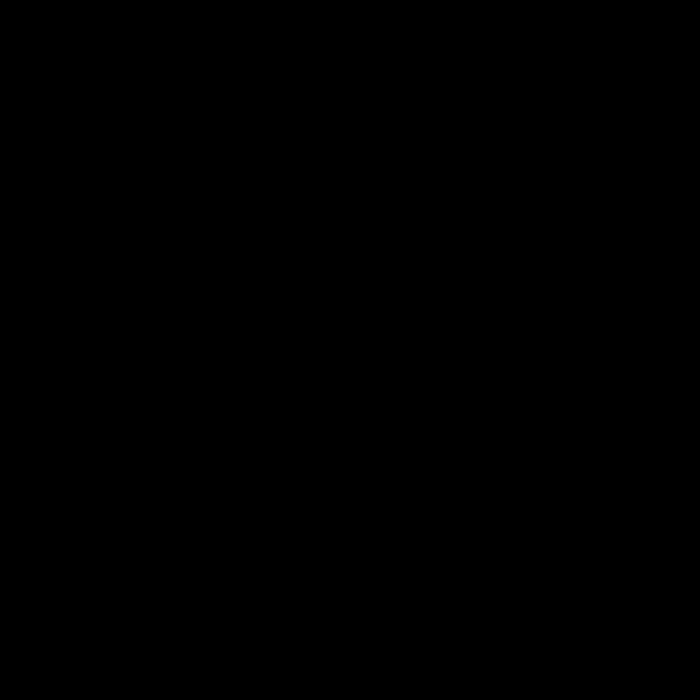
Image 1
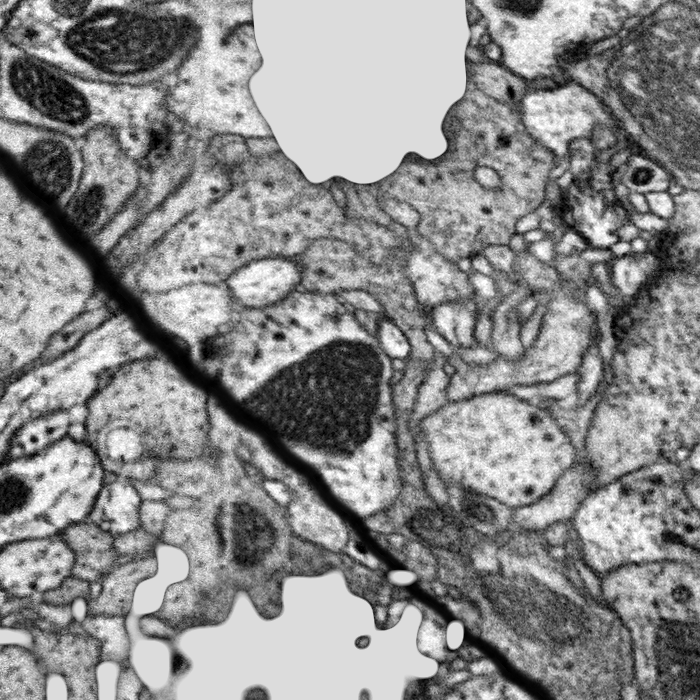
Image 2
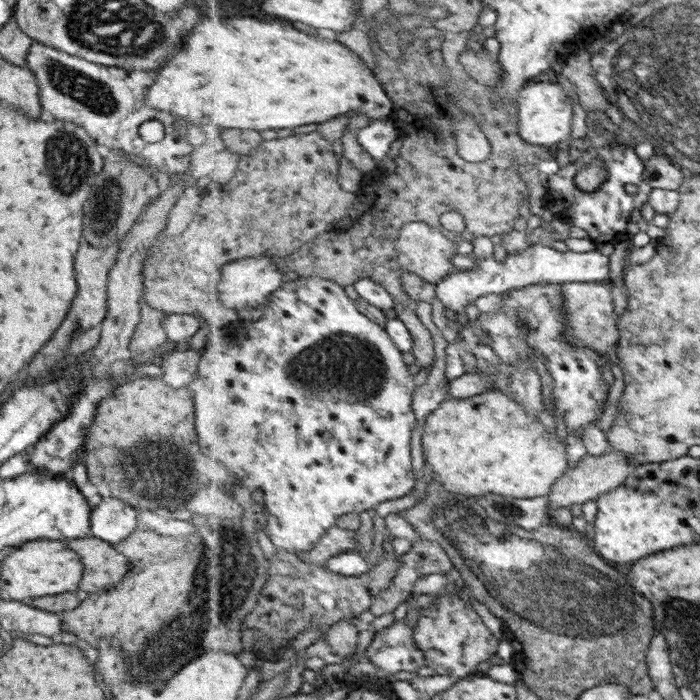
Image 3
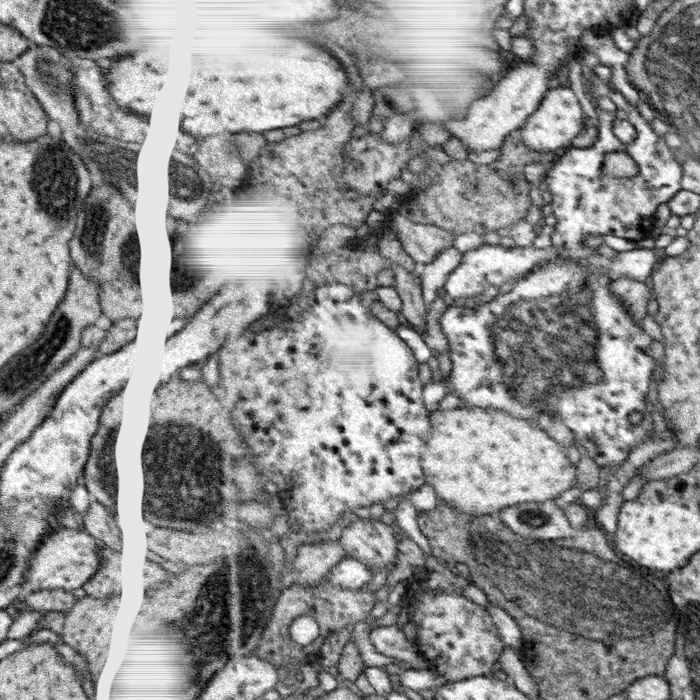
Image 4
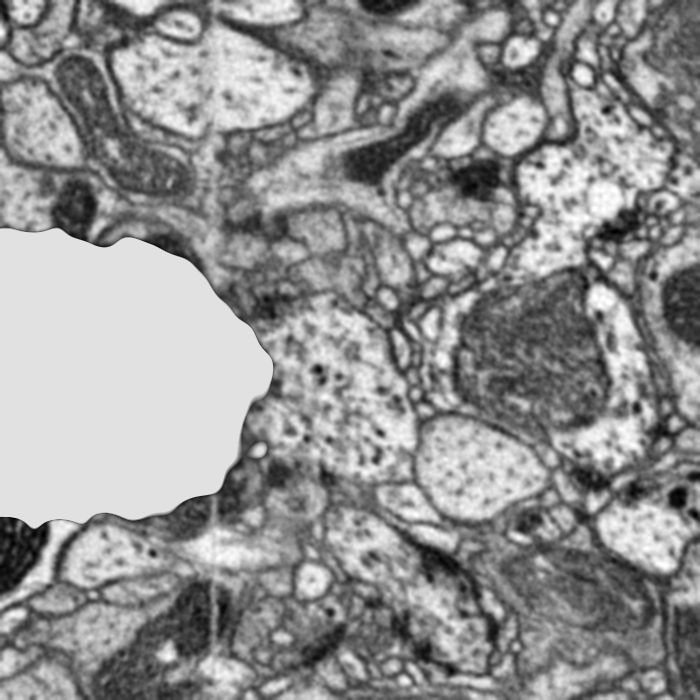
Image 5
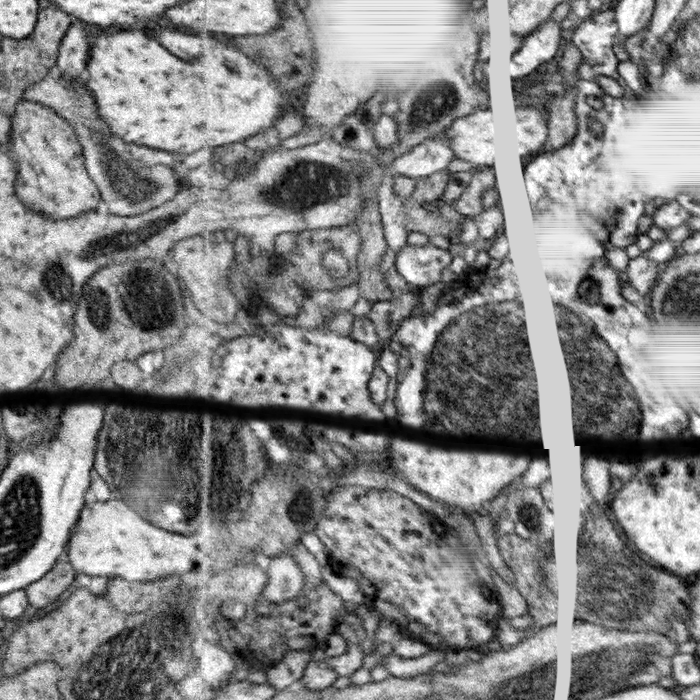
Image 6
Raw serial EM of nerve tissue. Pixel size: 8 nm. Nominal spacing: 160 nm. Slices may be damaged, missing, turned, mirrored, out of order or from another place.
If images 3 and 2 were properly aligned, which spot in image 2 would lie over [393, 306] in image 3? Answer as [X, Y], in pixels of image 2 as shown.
[384, 315]

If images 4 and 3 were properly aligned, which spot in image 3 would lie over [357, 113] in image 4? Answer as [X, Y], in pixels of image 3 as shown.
[349, 112]

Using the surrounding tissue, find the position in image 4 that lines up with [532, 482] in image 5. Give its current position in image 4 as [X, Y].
[546, 484]

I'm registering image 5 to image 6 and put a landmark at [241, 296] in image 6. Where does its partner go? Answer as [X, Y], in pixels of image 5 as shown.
[247, 274]

